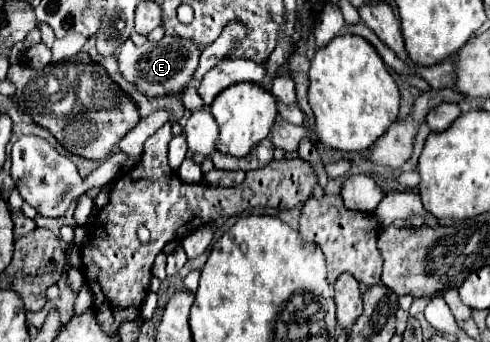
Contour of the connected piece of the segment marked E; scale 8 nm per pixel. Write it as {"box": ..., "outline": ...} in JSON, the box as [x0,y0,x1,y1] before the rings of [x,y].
{"box":[118,35,200,97],"outline":[[[164,35],[158,43],[144,43],[142,47],[136,47],[132,41],[126,41],[118,55],[118,69],[120,75],[134,83],[134,87],[146,95],[146,97],[164,97],[170,93],[180,93],[192,79],[192,73],[196,71],[200,57],[200,49],[186,39]]]}

